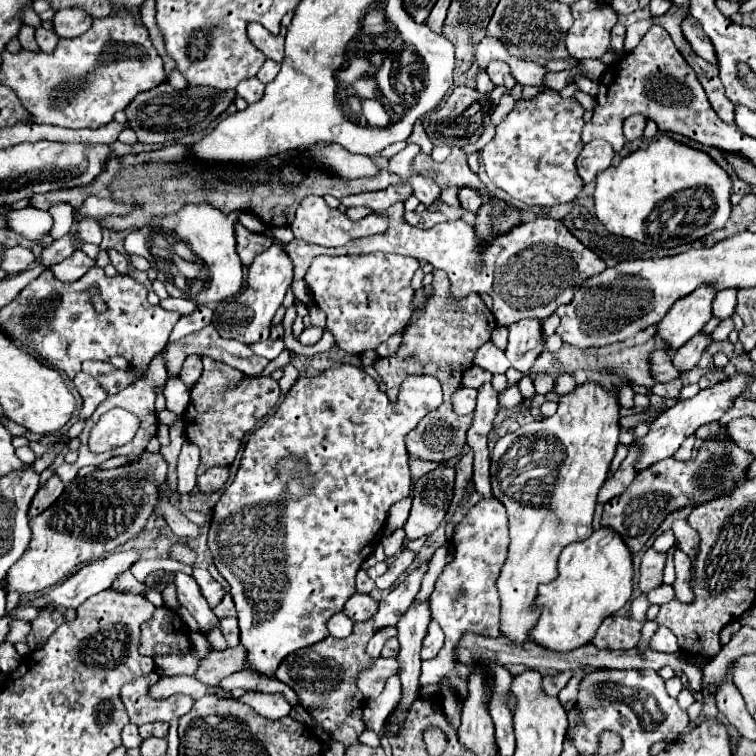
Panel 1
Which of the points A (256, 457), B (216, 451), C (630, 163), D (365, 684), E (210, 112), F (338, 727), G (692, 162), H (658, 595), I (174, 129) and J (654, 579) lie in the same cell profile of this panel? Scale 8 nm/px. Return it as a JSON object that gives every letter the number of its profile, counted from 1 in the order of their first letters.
{"A":1,"B":2,"C":3,"D":4,"E":5,"F":6,"G":3,"H":7,"I":5,"J":8}

